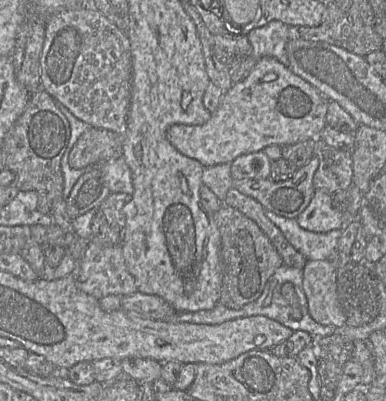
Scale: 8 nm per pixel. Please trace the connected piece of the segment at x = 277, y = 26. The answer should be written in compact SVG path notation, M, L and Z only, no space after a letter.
M272 20L262 27L252 29L247 34L251 44L250 55L257 60L270 56L283 65L289 66L286 44L291 37L297 36L297 28Z

